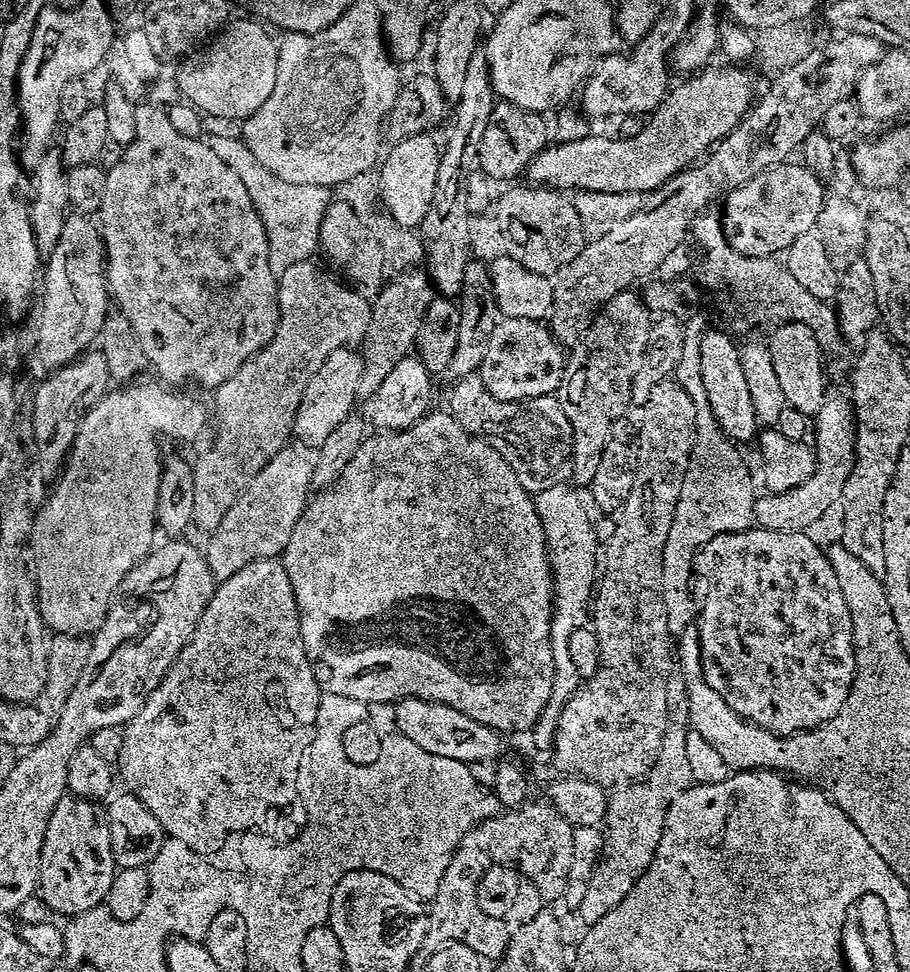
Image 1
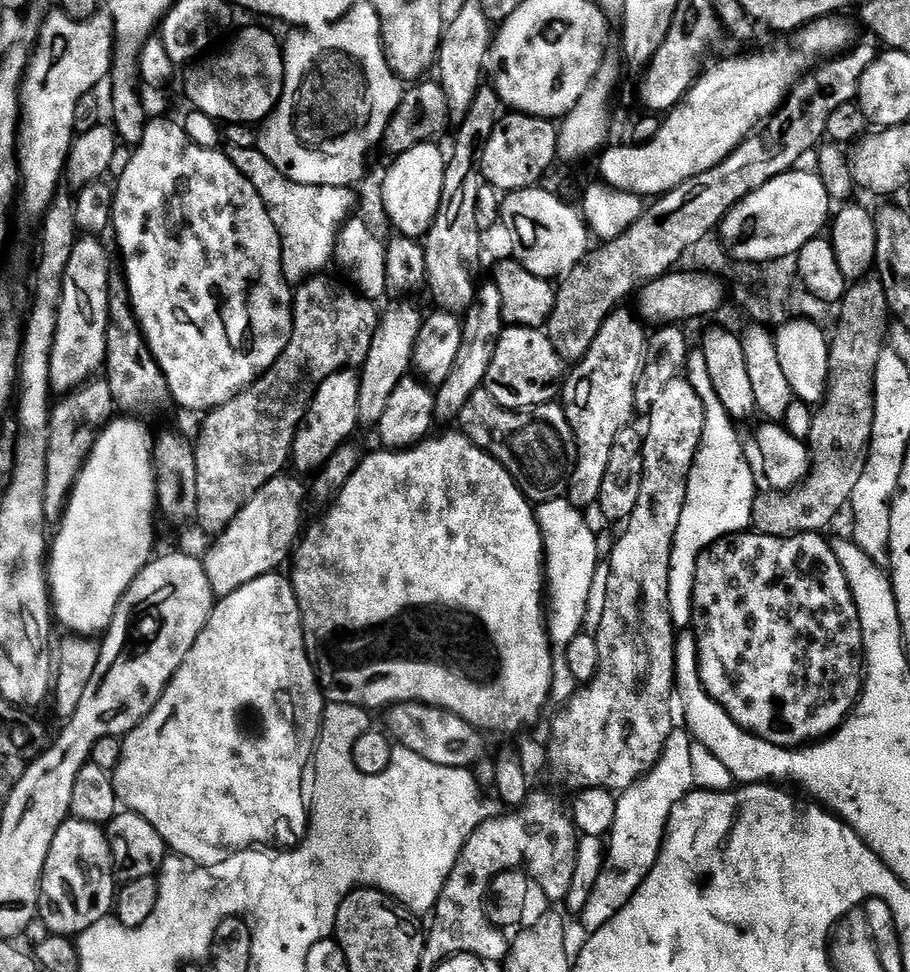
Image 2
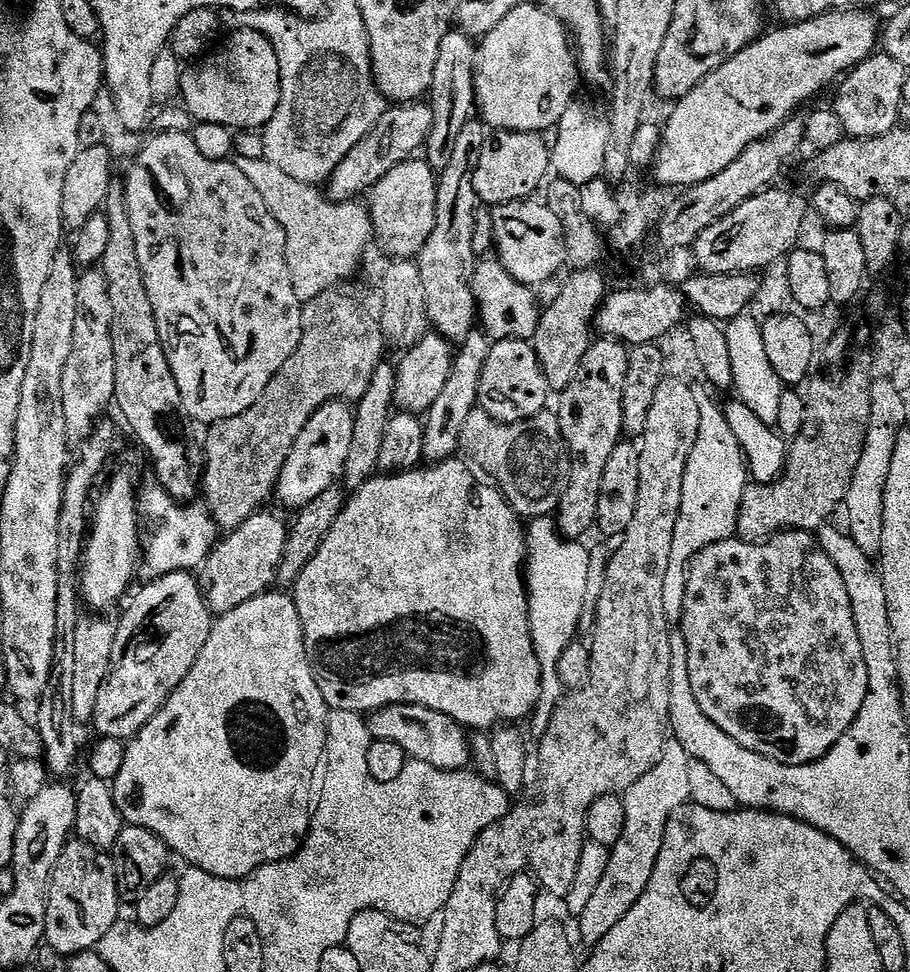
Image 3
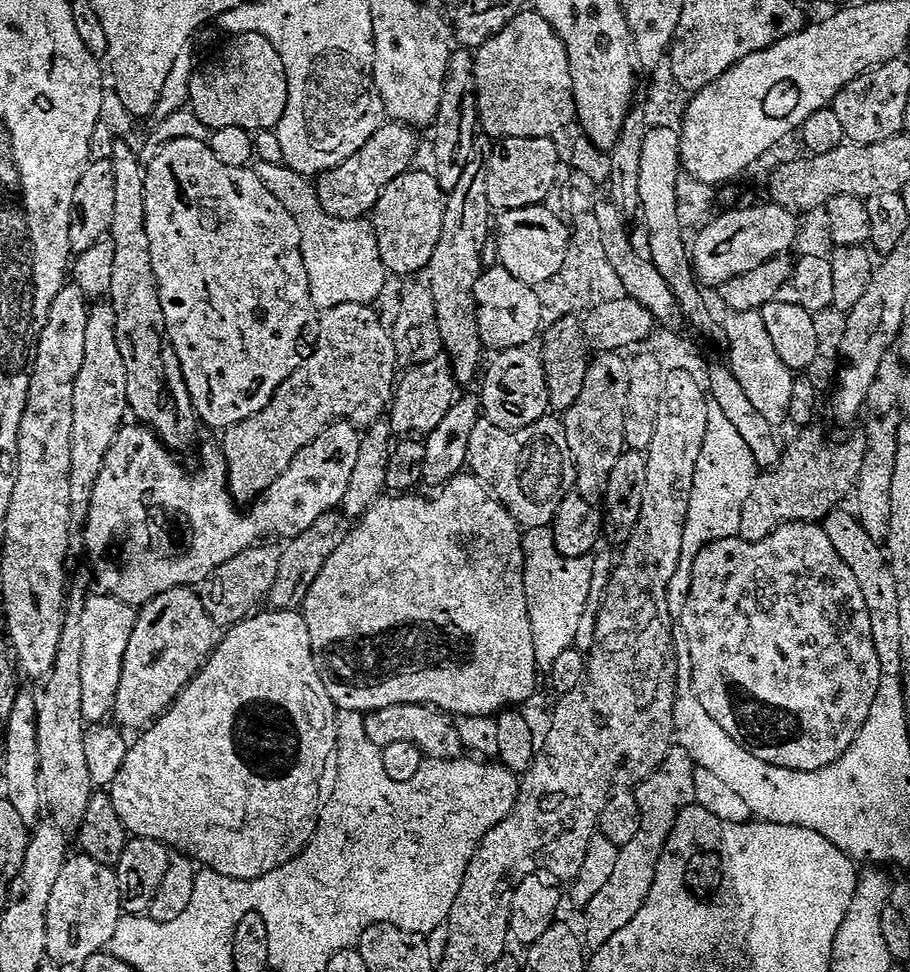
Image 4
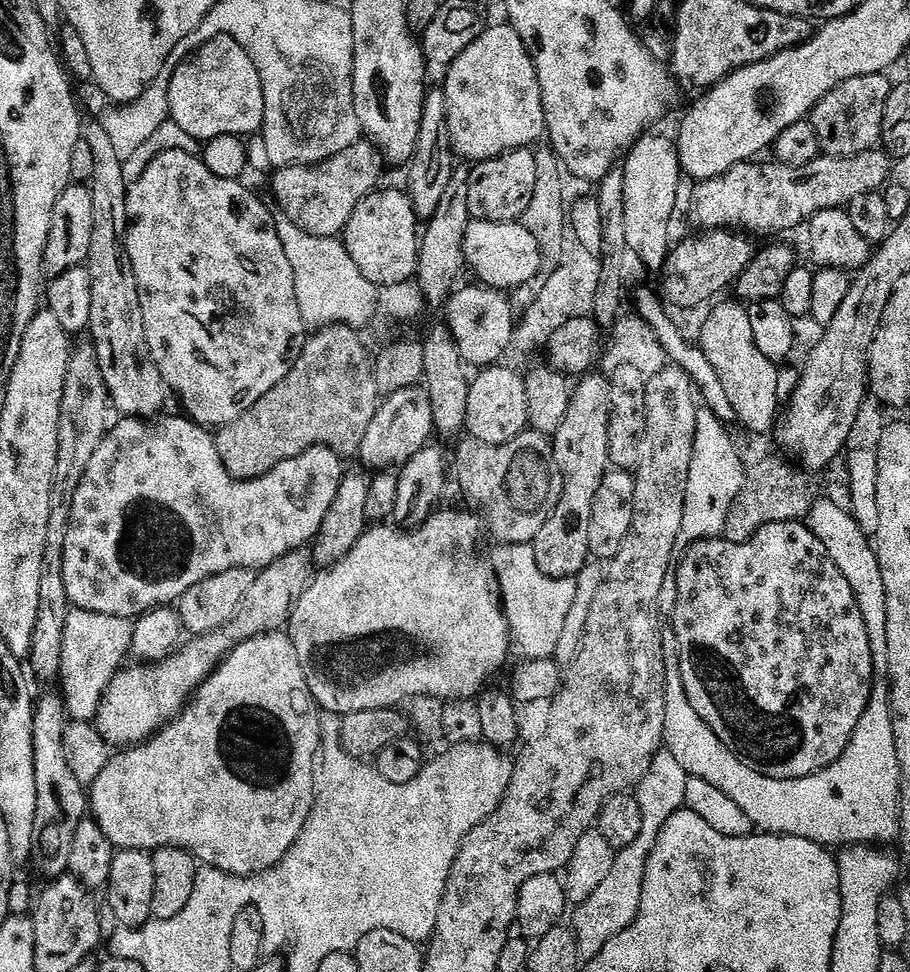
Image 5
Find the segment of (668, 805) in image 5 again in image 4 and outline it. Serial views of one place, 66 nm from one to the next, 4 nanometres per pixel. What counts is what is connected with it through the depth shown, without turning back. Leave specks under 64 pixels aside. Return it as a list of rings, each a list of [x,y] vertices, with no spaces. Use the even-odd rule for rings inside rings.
[[[678,746],[669,753],[662,766],[658,766],[658,770],[654,770],[654,774],[650,774],[650,778],[643,780],[635,789],[638,806],[641,808],[641,829],[628,844],[617,851],[618,866],[610,869],[607,873],[608,881],[595,891],[587,929],[592,943],[612,937],[623,924],[630,922],[630,918],[646,902],[654,886],[660,855],[664,853],[680,811],[696,803],[696,770],[697,764],[692,760],[687,747]]]

